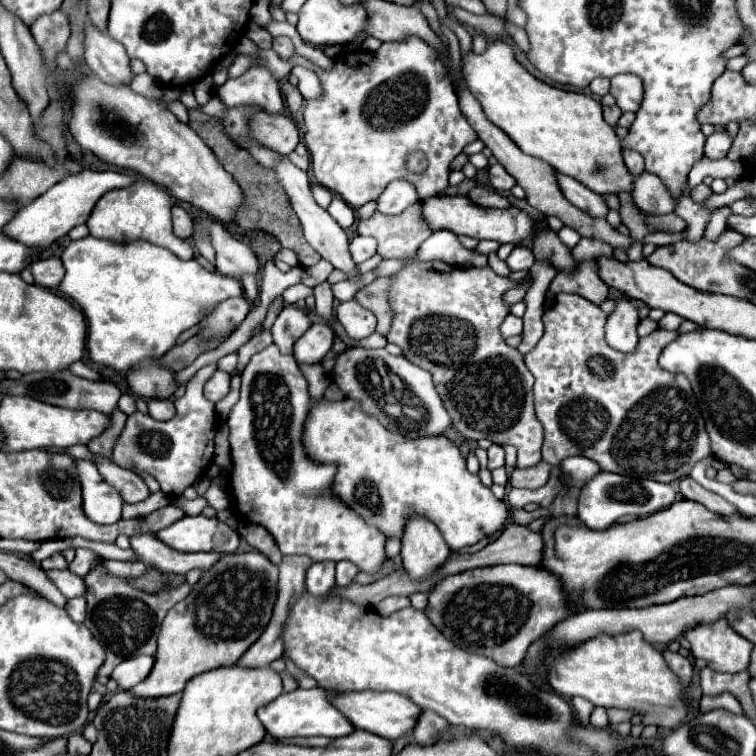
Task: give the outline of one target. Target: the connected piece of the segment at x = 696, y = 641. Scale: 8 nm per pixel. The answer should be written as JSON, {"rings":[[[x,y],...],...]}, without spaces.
{"rings":[[[725,618],[715,624],[695,626],[685,632],[685,638],[691,644],[691,654],[703,658],[715,672],[737,674],[749,668],[753,644],[733,632]]]}

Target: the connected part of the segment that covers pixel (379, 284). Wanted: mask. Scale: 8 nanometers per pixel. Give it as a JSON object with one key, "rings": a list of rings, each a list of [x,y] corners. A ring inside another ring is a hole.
{"rings":[[[375,278],[369,286],[361,288],[357,294],[355,294],[355,300],[367,308],[369,312],[375,314],[377,318],[377,332],[379,334],[387,334],[389,326],[391,326],[391,318],[393,318],[393,312],[387,304],[387,290],[389,290],[389,278]]]}

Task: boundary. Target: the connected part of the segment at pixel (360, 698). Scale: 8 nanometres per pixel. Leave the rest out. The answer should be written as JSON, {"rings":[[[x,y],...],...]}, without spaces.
{"rings":[[[343,692],[333,698],[335,706],[351,720],[355,728],[367,730],[371,734],[377,734],[387,740],[397,740],[403,734],[413,732],[413,726],[417,724],[417,718],[421,716],[421,708],[405,698],[403,694],[393,694],[393,692]]]}

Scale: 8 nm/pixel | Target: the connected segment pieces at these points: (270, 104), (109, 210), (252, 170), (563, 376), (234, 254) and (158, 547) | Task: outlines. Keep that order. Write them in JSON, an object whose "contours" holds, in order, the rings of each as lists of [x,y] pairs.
{"contours":[[[[253,66],[241,78],[227,80],[217,88],[217,96],[229,108],[249,104],[265,110],[267,114],[283,114],[283,96],[279,82],[261,66]]],[[[137,180],[129,188],[113,190],[109,194],[105,194],[93,208],[93,214],[89,216],[87,226],[89,226],[91,236],[95,236],[95,238],[113,240],[119,244],[145,240],[149,244],[171,250],[177,258],[191,260],[191,258],[195,258],[195,248],[187,240],[177,238],[171,230],[171,206],[173,206],[173,198],[169,196],[169,192],[163,186],[157,186],[149,180]]],[[[189,110],[189,126],[203,138],[203,142],[213,150],[213,154],[217,156],[221,166],[233,176],[233,180],[243,190],[243,204],[239,208],[239,214],[235,214],[235,224],[245,230],[265,230],[265,232],[273,234],[281,242],[283,248],[291,248],[299,256],[299,264],[305,268],[319,262],[319,260],[315,260],[319,256],[303,238],[301,222],[299,222],[297,214],[293,212],[283,186],[277,182],[277,174],[273,174],[273,170],[269,170],[269,168],[259,166],[259,162],[255,162],[247,150],[239,148],[225,134],[225,128],[221,126],[221,122],[217,118],[211,118],[211,116],[203,114],[201,110]]],[[[557,294],[557,304],[543,314],[545,334],[537,348],[525,354],[525,364],[535,376],[535,412],[543,424],[543,460],[557,466],[569,456],[587,456],[603,470],[627,474],[631,478],[649,478],[673,482],[689,476],[695,462],[711,456],[711,442],[697,400],[683,374],[671,374],[659,368],[657,358],[677,332],[657,328],[639,340],[633,354],[621,354],[605,342],[605,312],[579,294]]],[[[201,218],[199,222],[205,224],[205,228],[211,234],[211,242],[217,252],[215,268],[219,272],[223,270],[223,274],[231,276],[231,278],[241,278],[245,274],[259,272],[259,258],[247,244],[235,240],[221,224],[217,224],[209,218]]],[[[153,532],[133,536],[131,550],[145,566],[153,566],[169,574],[187,574],[193,568],[209,570],[221,558],[221,554],[215,552],[177,552],[171,546],[165,546],[165,542],[161,542]]]]}

